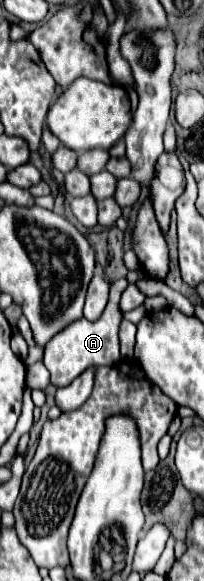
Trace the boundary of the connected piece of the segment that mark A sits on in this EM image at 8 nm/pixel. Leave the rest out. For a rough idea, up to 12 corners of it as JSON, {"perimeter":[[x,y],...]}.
{"perimeter":[[126,278],[112,283],[96,322],[70,322],[44,348],[52,384],[120,360],[118,308]]}

